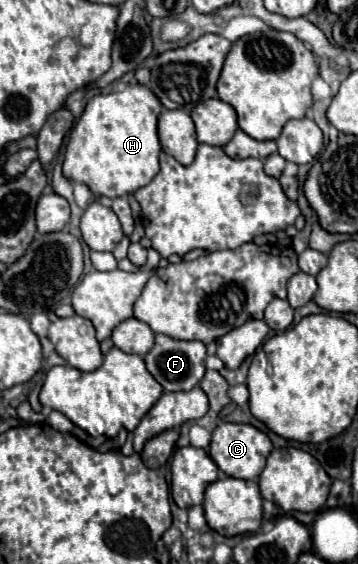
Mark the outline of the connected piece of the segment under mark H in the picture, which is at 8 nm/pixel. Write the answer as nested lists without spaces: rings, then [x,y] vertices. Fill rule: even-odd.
[[[130,85],[124,91],[114,91],[108,95],[94,95],[86,109],[70,133],[70,141],[66,145],[64,157],[64,175],[74,183],[86,183],[92,193],[98,197],[122,197],[126,193],[134,193],[136,189],[148,185],[152,177],[158,173],[158,157],[160,157],[160,141],[158,141],[158,115],[162,111],[160,101],[146,85]]]

